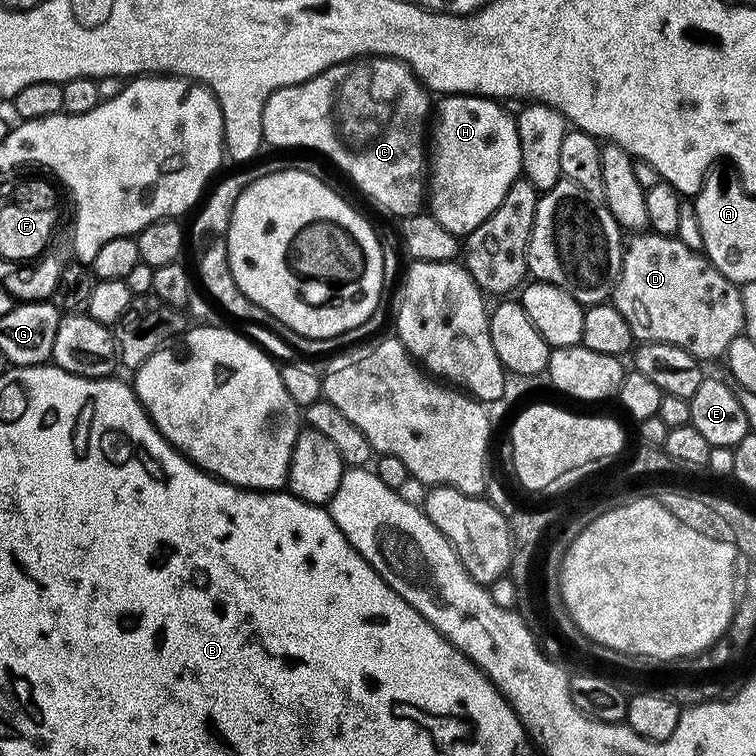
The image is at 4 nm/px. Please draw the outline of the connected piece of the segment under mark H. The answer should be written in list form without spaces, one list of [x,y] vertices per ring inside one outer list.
[[[448,94],[441,100],[444,101],[437,112],[435,109],[434,123],[430,128],[430,175],[426,180],[426,188],[430,193],[430,215],[438,218],[446,230],[463,238],[482,226],[482,222],[486,222],[486,218],[490,218],[498,206],[502,206],[506,190],[510,190],[514,181],[521,179],[522,150],[518,146],[518,130],[513,113],[508,113],[503,103],[487,96],[459,94]]]

